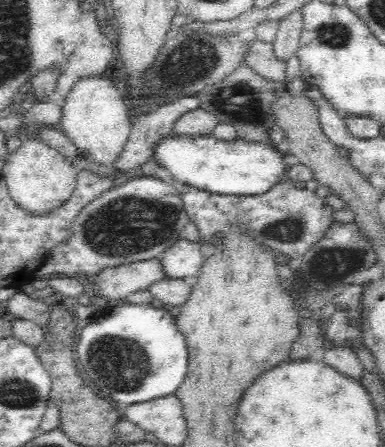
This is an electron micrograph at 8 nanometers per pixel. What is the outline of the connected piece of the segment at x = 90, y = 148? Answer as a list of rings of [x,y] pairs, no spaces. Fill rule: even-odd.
[[[105,74],[80,78],[62,102],[61,118],[57,126],[86,159],[107,166],[112,165],[126,145],[131,132],[131,117],[126,99],[114,81]]]

